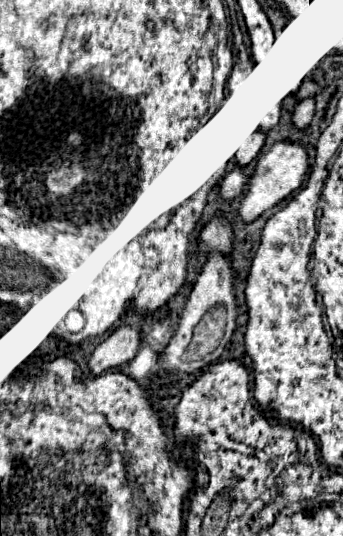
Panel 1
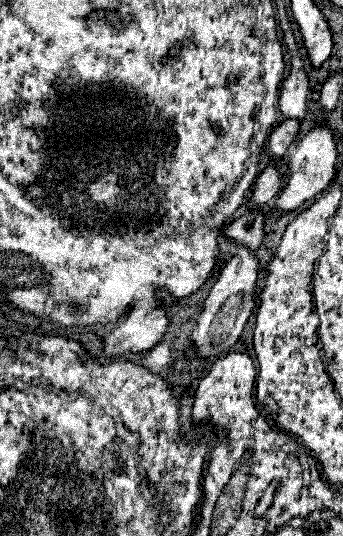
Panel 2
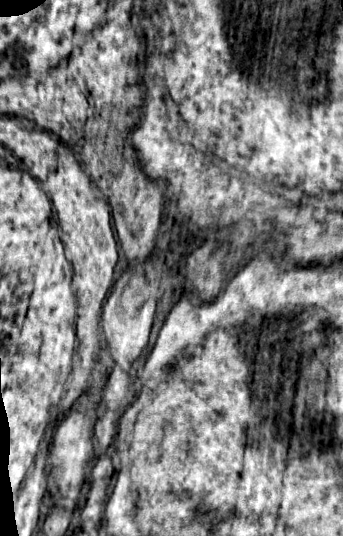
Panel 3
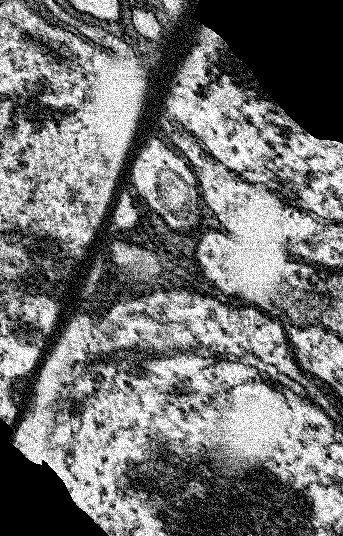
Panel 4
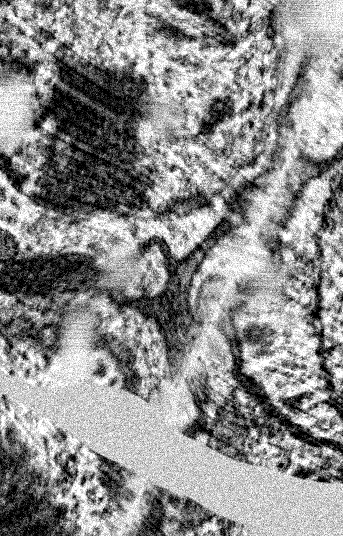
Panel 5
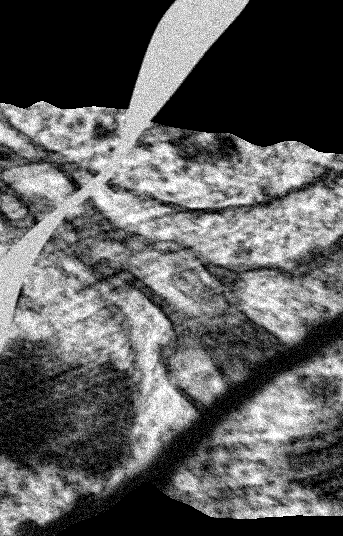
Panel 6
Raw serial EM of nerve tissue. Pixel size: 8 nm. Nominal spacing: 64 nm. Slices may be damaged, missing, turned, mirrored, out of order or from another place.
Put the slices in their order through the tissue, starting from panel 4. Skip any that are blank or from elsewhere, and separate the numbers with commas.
4, 3, 5, 6, 2, 1

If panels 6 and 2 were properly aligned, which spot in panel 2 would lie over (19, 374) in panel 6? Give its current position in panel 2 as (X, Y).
(145, 129)

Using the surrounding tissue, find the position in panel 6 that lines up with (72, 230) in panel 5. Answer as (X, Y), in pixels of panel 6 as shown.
(147, 447)

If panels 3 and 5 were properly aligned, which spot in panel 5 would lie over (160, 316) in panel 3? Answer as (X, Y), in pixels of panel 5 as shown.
(200, 255)

